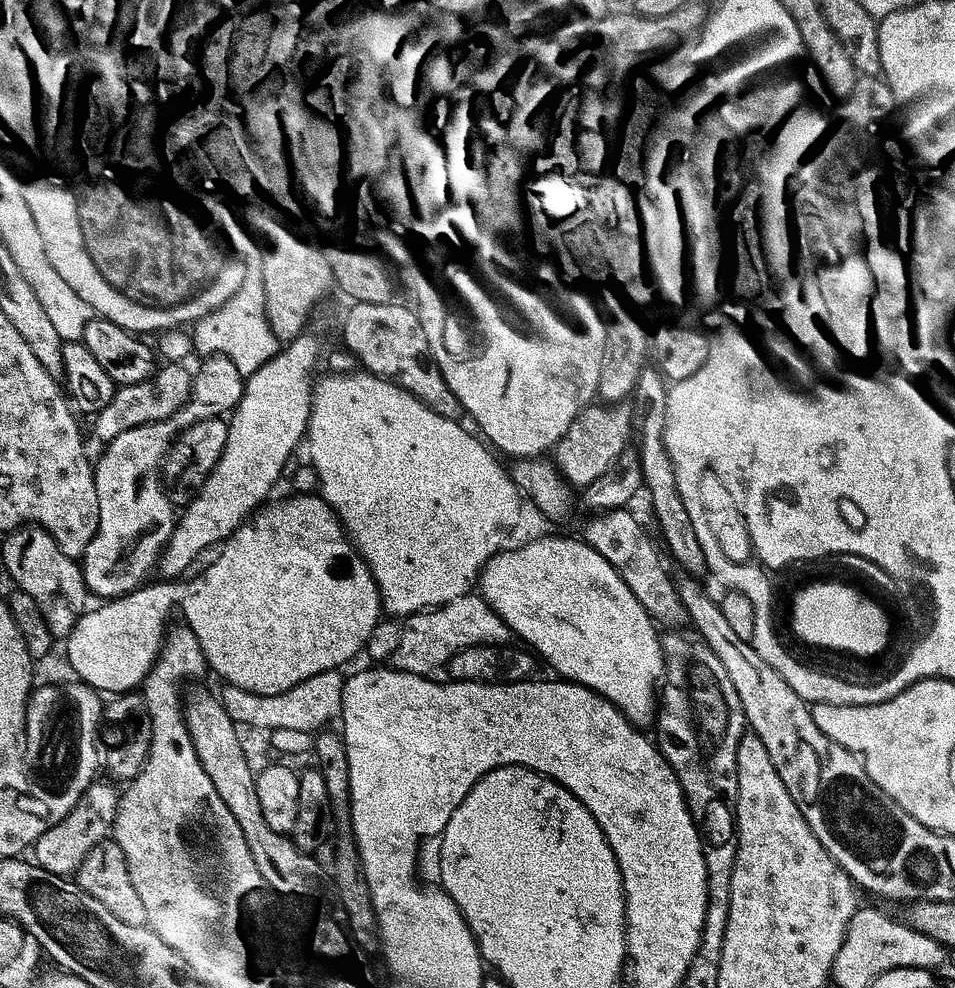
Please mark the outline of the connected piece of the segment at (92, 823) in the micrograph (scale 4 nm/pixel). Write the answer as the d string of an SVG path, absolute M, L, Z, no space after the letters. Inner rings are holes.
M93 782L78 804L70 810L67 818L54 825L46 834L42 834L42 838L34 846L35 863L50 874L61 878L75 877L82 862L86 862L86 854L90 854L96 844L101 844L113 835L122 796L119 791L116 793L118 788L115 783L100 783Z

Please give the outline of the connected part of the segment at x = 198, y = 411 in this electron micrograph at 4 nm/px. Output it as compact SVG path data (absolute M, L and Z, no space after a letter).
M213 356L205 359L204 364L195 373L192 381L192 395L188 398L188 403L173 414L169 420L163 424L151 424L150 426L138 426L138 430L126 430L118 438L114 438L107 445L108 448L101 458L100 464L95 465L96 489L98 490L98 526L90 546L82 557L82 567L84 570L84 582L89 593L93 597L119 598L137 591L141 587L140 583L148 575L157 571L157 565L164 552L164 548L171 540L175 532L178 521L178 512L174 507L172 499L164 487L162 473L164 461L168 459L168 452L172 448L172 443L180 433L185 432L190 426L194 426L203 420L215 420L231 413L239 406L245 390L246 377L224 356Z

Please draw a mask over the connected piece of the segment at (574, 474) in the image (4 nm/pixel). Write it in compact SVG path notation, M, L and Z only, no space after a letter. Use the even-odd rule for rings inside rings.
M627 403L609 404L607 406L589 406L584 409L576 421L566 430L566 434L561 438L559 444L554 449L554 463L560 469L565 480L573 489L583 490L598 482L602 474L606 474L616 465L618 458L622 458L624 452L629 451L631 442L634 440L634 412Z

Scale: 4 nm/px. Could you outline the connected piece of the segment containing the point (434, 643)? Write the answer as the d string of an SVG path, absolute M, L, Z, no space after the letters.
M469 594L458 598L458 602L407 617L402 624L402 643L390 664L397 672L431 677L439 668L440 671L447 669L448 663L462 650L470 650L479 644L502 648L511 645L513 640L512 629L488 605L483 595Z

